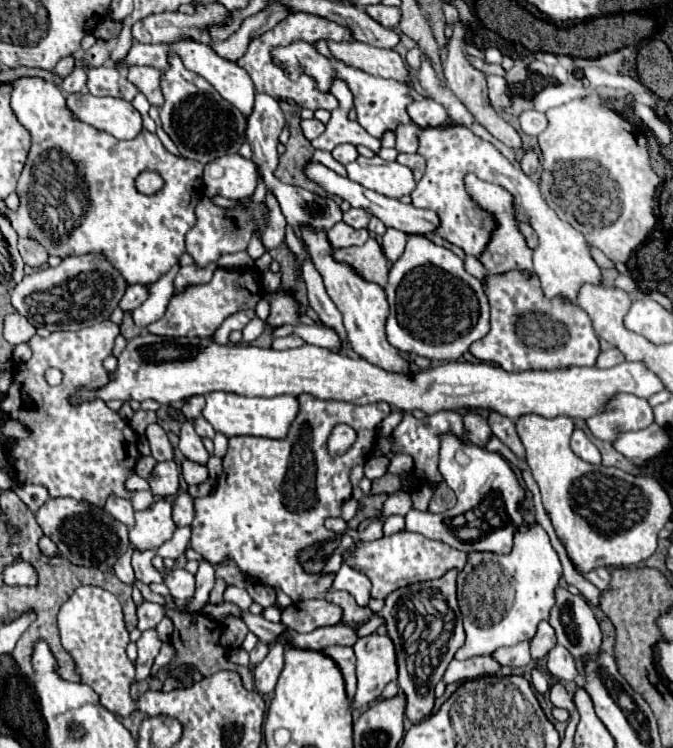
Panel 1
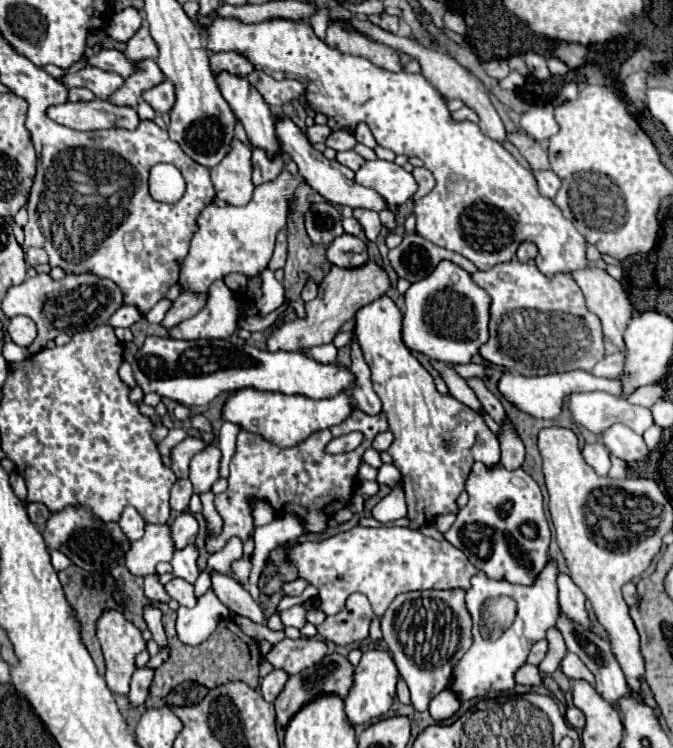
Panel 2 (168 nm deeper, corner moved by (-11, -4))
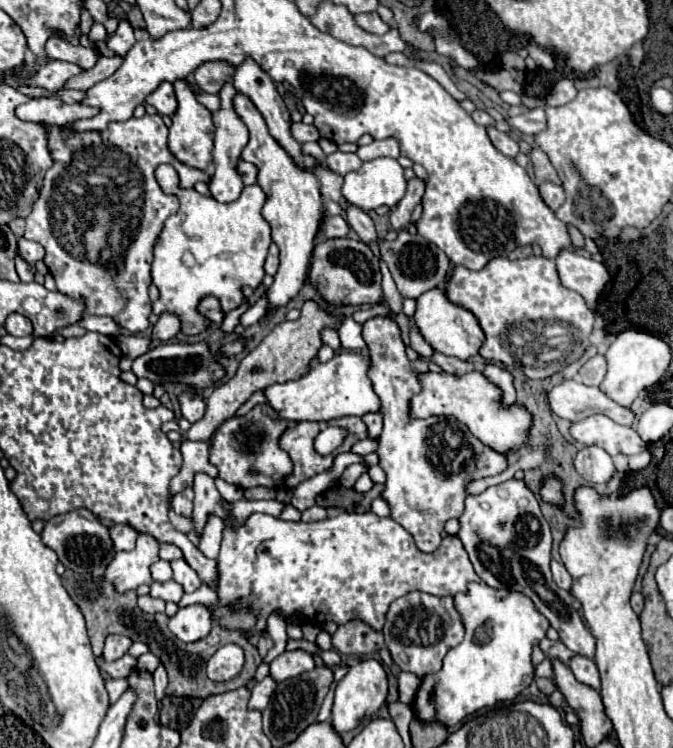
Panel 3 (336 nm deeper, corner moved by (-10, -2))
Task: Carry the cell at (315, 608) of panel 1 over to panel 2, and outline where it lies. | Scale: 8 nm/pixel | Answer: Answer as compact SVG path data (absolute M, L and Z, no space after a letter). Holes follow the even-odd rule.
M354 593L348 597L346 607L340 613L326 617L326 621L318 627L318 635L340 647L358 643L368 637L372 617L370 601L362 593Z

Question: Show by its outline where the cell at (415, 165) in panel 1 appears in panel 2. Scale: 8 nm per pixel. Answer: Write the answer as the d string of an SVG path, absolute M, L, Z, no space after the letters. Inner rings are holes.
M416 167L412 175L414 175L416 183L418 183L418 191L412 195L412 201L418 201L418 199L424 197L428 191L432 191L432 187L434 187L434 177L432 177L432 173L430 173L428 169L424 169L424 167Z

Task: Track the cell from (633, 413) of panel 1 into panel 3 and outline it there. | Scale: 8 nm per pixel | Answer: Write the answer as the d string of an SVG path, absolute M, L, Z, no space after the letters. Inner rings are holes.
M565 379L549 393L551 411L571 423L587 419L587 415L603 413L621 425L633 425L635 413L629 407L619 407L599 387L587 387L573 379Z

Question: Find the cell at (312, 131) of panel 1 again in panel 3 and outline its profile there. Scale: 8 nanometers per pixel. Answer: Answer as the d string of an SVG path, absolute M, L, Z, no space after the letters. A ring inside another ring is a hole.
M293 123L293 125L291 125L291 135L293 135L299 143L307 143L307 141L317 141L317 139L319 139L317 127L305 125L305 123Z

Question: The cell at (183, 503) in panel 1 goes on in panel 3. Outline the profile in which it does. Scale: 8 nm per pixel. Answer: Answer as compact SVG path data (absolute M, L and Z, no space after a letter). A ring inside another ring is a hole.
M163 543L163 545L161 545L161 551L159 551L159 557L165 559L165 561L171 561L171 559L183 557L183 553L181 553L179 547L175 547L173 543Z

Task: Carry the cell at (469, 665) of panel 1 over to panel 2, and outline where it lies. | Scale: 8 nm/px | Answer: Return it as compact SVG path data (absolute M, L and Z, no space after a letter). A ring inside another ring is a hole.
M525 664L516 673L516 683L521 685L539 686L542 685L542 677L538 666Z

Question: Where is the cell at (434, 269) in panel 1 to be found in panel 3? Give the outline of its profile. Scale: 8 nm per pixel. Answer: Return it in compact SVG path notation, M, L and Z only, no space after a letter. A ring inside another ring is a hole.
M447 279L439 287L419 295L417 311L415 311L415 315L411 319L415 321L415 325L421 331L423 339L435 351L439 351L443 355L459 357L463 361L467 361L469 357L477 355L479 347L485 341L483 329L479 327L479 321L475 319L475 315L471 315L471 311L467 311L465 307L459 307L457 303L451 303L451 299L447 299Z

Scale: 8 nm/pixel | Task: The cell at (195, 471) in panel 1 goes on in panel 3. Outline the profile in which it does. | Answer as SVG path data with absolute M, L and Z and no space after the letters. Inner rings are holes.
M217 515L207 517L207 523L205 523L205 527L201 531L201 539L199 539L199 549L205 557L217 559L219 545L221 545L225 529L227 529L227 525L225 525L223 519L219 519Z

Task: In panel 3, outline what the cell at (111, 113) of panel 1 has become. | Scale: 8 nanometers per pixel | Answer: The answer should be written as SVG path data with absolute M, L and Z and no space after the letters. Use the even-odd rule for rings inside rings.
M39 97L29 99L27 103L17 107L17 117L31 123L49 123L49 125L71 125L79 119L87 119L99 113L97 107L81 105L81 103L63 103L57 97Z

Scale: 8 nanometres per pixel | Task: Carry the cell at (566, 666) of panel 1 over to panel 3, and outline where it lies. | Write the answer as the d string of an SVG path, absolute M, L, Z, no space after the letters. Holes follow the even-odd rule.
M575 655L575 659L569 661L569 669L573 671L573 675L581 683L585 683L585 685L589 685L593 689L599 689L601 681L599 681L599 671L597 671L595 661L591 661L587 657L581 657L581 655Z

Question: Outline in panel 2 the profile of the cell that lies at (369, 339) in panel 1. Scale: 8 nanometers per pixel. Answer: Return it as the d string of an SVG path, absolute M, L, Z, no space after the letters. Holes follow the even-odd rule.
M380 297L370 305L364 305L356 313L356 337L364 353L364 359L372 371L374 391L378 393L384 405L390 431L394 433L394 441L388 447L388 453L392 457L392 465L398 467L402 473L402 491L408 505L406 517L414 525L424 527L440 515L458 513L460 507L456 505L456 499L464 489L464 481L472 465L480 461L492 469L500 463L500 445L496 435L486 427L482 417L468 405L460 403L452 395L442 395L436 391L432 375L420 365L420 361L410 353L410 349L402 341L402 313L390 297Z

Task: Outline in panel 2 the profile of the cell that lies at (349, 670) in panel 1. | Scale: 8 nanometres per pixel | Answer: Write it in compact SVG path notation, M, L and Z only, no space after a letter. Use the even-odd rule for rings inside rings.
M332 653L332 655L326 655L320 663L300 671L298 675L292 675L288 679L288 683L284 685L284 689L280 691L280 695L276 697L274 701L274 709L276 709L276 727L280 729L286 729L286 725L290 723L290 719L302 709L306 707L314 697L318 697L318 693L336 693L338 697L344 699L344 693L348 693L348 685L352 685L352 673L354 673L354 667L352 663L338 655L338 653Z

